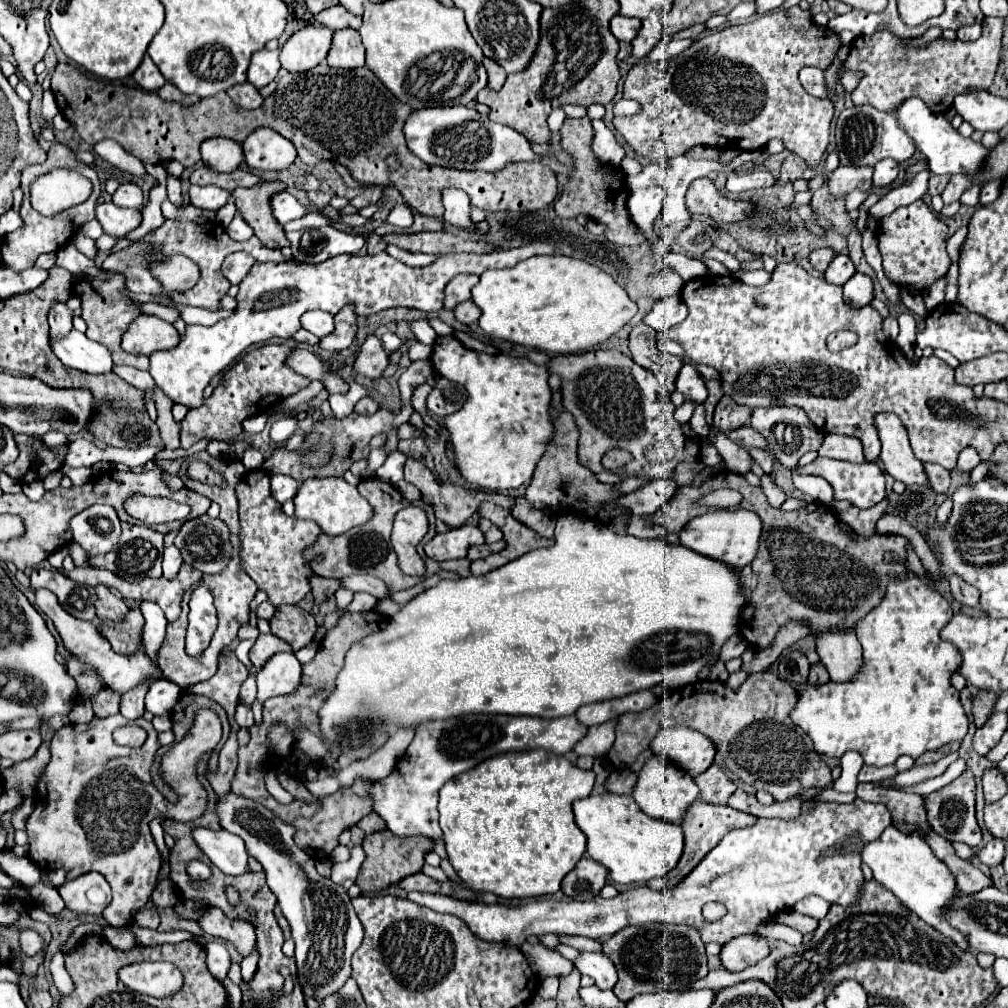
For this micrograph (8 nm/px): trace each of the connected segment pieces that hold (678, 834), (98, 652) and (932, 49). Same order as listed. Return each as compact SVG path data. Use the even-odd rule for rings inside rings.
M606 791L578 799L572 807L576 825L588 839L588 855L610 871L610 879L614 883L640 883L654 877L664 877L670 869L674 869L683 853L682 827L648 817L630 795ZM662 825L666 825L666 831L660 831Z
M42 587L42 589L34 589L34 595L36 595L36 605L40 607L40 611L44 611L44 613L54 621L54 625L56 625L60 637L62 637L64 647L66 647L70 653L78 655L84 663L90 663L90 665L96 669L100 681L102 681L106 687L112 687L112 689L116 689L118 693L126 693L126 691L130 691L132 687L136 687L144 677L154 677L154 679L160 679L160 677L162 677L162 675L158 673L158 669L152 667L150 659L146 657L146 653L144 653L142 649L138 649L138 651L136 651L134 655L130 655L130 657L114 653L112 647L110 647L110 643L106 641L106 637L100 635L98 627L96 627L94 623L90 623L90 621L80 621L80 619L72 617L70 613L66 613L66 611L60 607L60 603L58 603L58 599L56 599L56 595L54 595L52 591L46 591L46 589Z
M984 19L982 35L978 41L944 41L938 39L926 49L914 49L900 45L900 37L890 31L878 31L874 35L856 37L848 59L840 67L840 77L846 71L860 71L860 83L852 93L854 105L874 105L880 111L890 111L908 97L920 97L930 111L946 113L952 99L962 91L988 89L996 73L996 51L1004 35L1004 19Z

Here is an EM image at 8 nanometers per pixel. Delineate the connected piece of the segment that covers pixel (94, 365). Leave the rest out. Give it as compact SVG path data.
M72 329L62 341L50 341L50 345L54 355L70 369L84 373L110 373L114 367L110 351L76 329Z

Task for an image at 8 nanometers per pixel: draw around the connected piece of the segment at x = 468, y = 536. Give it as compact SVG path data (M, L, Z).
M462 525L458 529L450 529L446 533L436 535L430 543L426 543L424 551L434 561L448 561L466 557L472 545L482 545L484 535L476 525Z

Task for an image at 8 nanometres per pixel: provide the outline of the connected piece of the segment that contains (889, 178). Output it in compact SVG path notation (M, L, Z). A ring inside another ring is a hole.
M882 159L874 165L874 187L886 187L898 177L898 163L894 159Z

